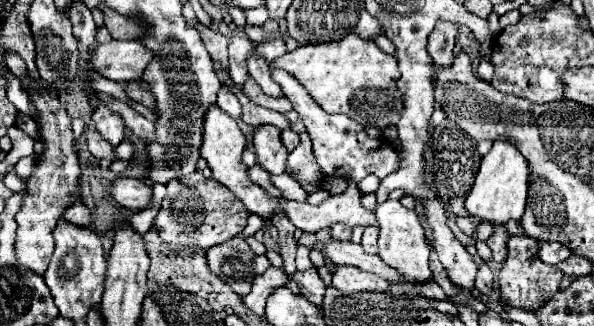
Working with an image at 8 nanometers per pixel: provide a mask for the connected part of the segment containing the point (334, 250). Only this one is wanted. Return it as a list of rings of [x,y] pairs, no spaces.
[[[330,238],[326,242],[314,242],[312,244],[314,250],[320,250],[324,252],[326,256],[330,256],[330,260],[334,264],[352,264],[352,266],[358,266],[358,268],[364,268],[368,272],[374,272],[398,286],[402,284],[412,284],[412,286],[424,286],[424,284],[430,284],[434,282],[432,278],[428,282],[408,282],[404,276],[400,276],[400,272],[396,268],[390,268],[388,264],[384,264],[378,254],[368,254],[364,252],[364,248],[360,248],[360,244],[354,244],[350,240],[336,240],[336,238]]]

